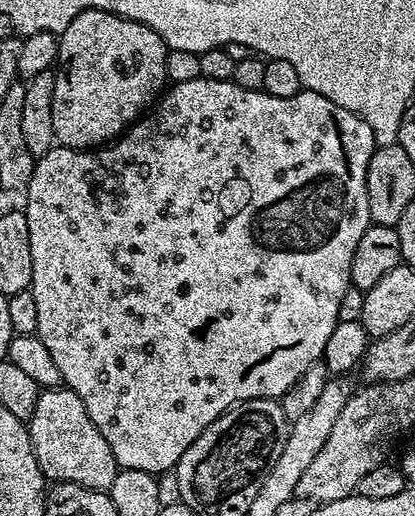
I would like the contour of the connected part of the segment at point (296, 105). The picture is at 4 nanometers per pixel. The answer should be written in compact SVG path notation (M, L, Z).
M201 75L199 79L191 82L173 84L152 105L151 110L146 111L128 131L104 146L98 146L92 150L54 146L47 154L36 157L29 183L23 189L23 195L25 195L23 211L27 218L33 263L31 291L35 298L35 307L39 309L39 326L35 334L41 339L43 346L47 346L47 354L51 354L55 366L59 366L62 385L79 394L83 406L87 406L87 414L91 414L91 422L95 422L95 426L99 426L99 434L107 438L107 446L111 446L111 454L115 454L121 468L143 470L154 474L176 469L177 463L183 458L191 442L195 442L195 438L199 438L199 434L203 434L203 430L207 430L207 426L214 424L228 408L235 404L242 404L244 400L280 398L288 388L295 386L295 382L299 382L307 366L318 363L324 357L327 338L331 338L331 330L335 330L338 320L343 316L341 303L345 300L345 291L350 291L351 288L349 275L355 246L359 246L359 238L363 238L371 223L367 206L367 166L371 162L374 147L371 126L367 126L363 118L351 114L351 110L343 110L343 106L335 106L335 102L331 102L331 98L323 98L323 94L302 90L291 98L275 98L275 94L267 94L263 90L259 92L247 90L233 83L232 80L208 80Z

